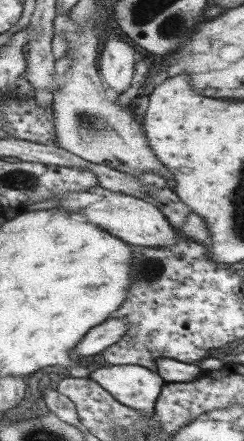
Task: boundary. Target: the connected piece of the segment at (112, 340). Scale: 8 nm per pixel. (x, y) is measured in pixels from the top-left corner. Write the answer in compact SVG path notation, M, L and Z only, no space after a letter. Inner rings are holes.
M108 320L100 324L100 328L94 328L74 350L73 354L82 356L94 356L103 354L106 349L113 347L122 341L128 333L128 322L126 320Z

